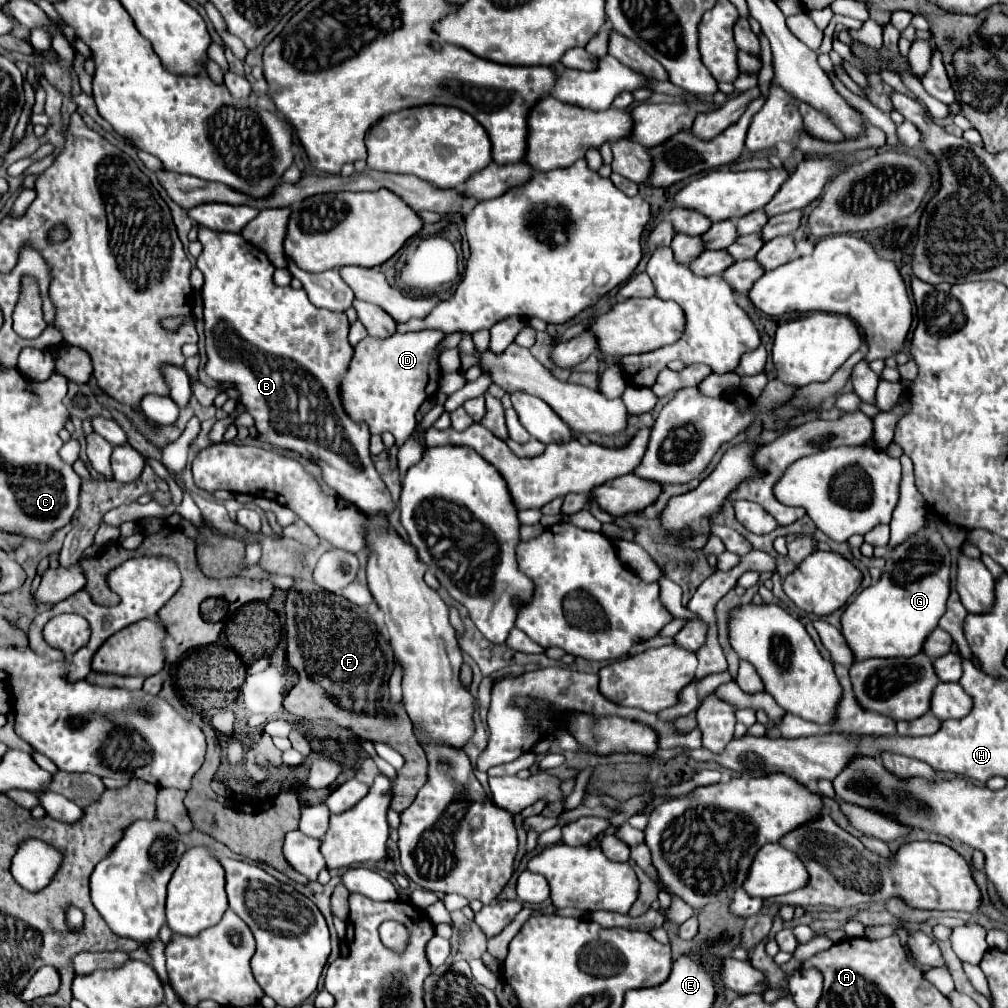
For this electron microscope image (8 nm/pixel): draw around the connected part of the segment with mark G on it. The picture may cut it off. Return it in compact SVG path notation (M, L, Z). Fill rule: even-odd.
M927 515L925 527L905 543L893 549L877 583L863 589L853 603L849 603L841 615L841 635L853 653L855 661L865 661L871 657L911 657L921 651L927 635L937 627L937 621L945 613L945 601L949 597L949 569L951 557L935 529L933 515Z

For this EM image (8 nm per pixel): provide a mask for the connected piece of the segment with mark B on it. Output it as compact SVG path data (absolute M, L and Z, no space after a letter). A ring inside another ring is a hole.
M197 225L199 227L199 241L203 245L203 251L201 255L197 257L197 267L201 269L201 273L205 275L205 283L203 283L203 303L205 303L205 309L203 309L203 317L205 317L205 349L207 349L207 365L205 365L205 373L215 379L217 383L231 383L235 385L235 389L239 391L239 397L237 399L227 399L227 403L223 405L223 411L225 413L233 413L237 405L243 405L247 409L247 413L255 419L255 429L257 429L257 439L261 443L269 443L273 447L281 447L281 449L287 449L287 451L295 451L299 453L301 457L305 459L313 459L319 469L323 471L323 481L343 499L351 501L353 505L357 505L363 513L377 513L377 511L383 511L383 513L391 513L395 503L391 501L391 495L385 487L385 483L381 481L375 465L373 465L373 459L369 455L369 429L367 425L363 423L357 423L357 421L351 421L347 417L347 411L343 409L343 401L339 401L339 381L343 379L343 373L347 373L347 365L351 363L351 353L353 353L353 347L349 345L347 341L347 333L349 333L349 321L347 321L347 315L345 313L333 313L333 311L327 311L327 309L317 309L315 305L311 305L311 301L307 299L305 291L303 289L291 289L291 287L277 287L273 283L273 265L271 261L267 259L267 255L259 249L259 247L253 247L249 241L245 241L241 235L235 235L235 233L215 233L211 229L203 229L203 225Z

